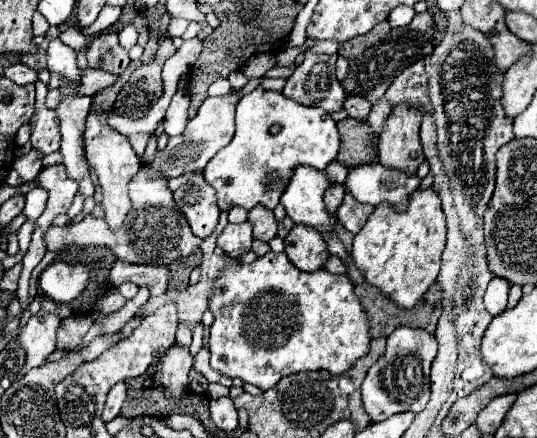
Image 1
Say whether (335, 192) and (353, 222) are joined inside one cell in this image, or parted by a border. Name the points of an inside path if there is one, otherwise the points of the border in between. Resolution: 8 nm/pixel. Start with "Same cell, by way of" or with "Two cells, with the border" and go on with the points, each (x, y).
Two cells, with the border (335, 217), (337, 209), (343, 202), (344, 196), (346, 195), (347, 191)

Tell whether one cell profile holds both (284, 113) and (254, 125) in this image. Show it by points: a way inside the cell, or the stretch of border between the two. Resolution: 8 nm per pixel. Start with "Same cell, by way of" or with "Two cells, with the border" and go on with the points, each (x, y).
Same cell, by way of (269, 121)

